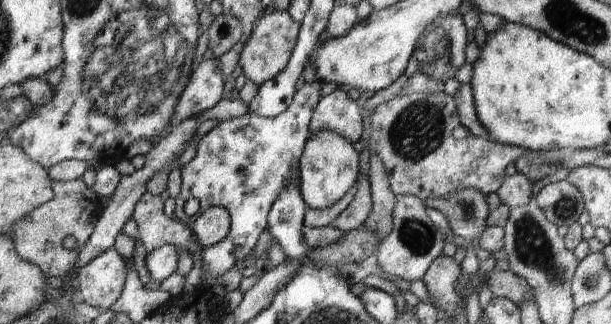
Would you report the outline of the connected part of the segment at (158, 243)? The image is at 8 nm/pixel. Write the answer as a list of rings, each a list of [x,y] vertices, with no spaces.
[[[147,192],[137,201],[133,211],[132,219],[137,223],[138,233],[143,241],[147,255],[155,251],[155,249],[168,244],[179,247],[181,251],[187,251],[191,254],[190,246],[194,240],[191,239],[193,237],[191,226],[181,223],[175,217],[169,219],[165,215],[163,207],[164,203],[161,201],[160,196],[151,195],[151,193]]]

